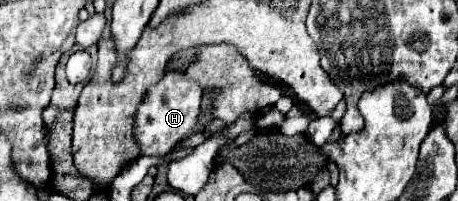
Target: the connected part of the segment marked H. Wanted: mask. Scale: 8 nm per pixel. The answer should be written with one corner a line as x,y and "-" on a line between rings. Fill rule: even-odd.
170,71
156,85
152,85
138,107
134,137
142,147
142,155
164,155
178,141
202,131
198,124
202,105
202,87
184,77
184,73

